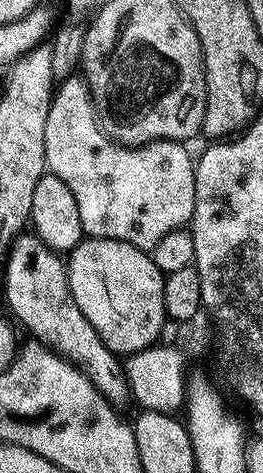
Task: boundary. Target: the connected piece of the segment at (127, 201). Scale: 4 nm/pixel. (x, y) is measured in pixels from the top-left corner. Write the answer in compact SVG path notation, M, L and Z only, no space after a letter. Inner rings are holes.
M71 74L57 85L48 110L48 122L44 126L44 150L46 151L46 167L49 175L60 178L60 182L64 182L64 186L68 186L68 190L72 190L72 198L76 198L76 210L80 210L82 231L87 237L96 240L119 240L120 242L128 242L137 248L152 250L156 246L156 242L160 242L160 238L164 238L164 234L170 232L173 228L189 225L190 221L194 219L195 161L192 156L190 160L189 154L182 149L185 147L181 143L173 140L156 140L153 144L143 144L141 146L123 146L114 143L109 136L102 133L99 119L96 117L95 103L93 106L90 100L92 101L92 94L79 75Z

